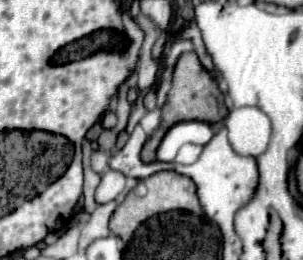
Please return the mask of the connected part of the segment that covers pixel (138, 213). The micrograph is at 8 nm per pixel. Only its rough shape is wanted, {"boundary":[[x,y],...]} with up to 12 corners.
{"boundary":[[177,172],[145,180],[109,224],[125,242],[155,214],[187,210],[203,216],[197,188]]}

